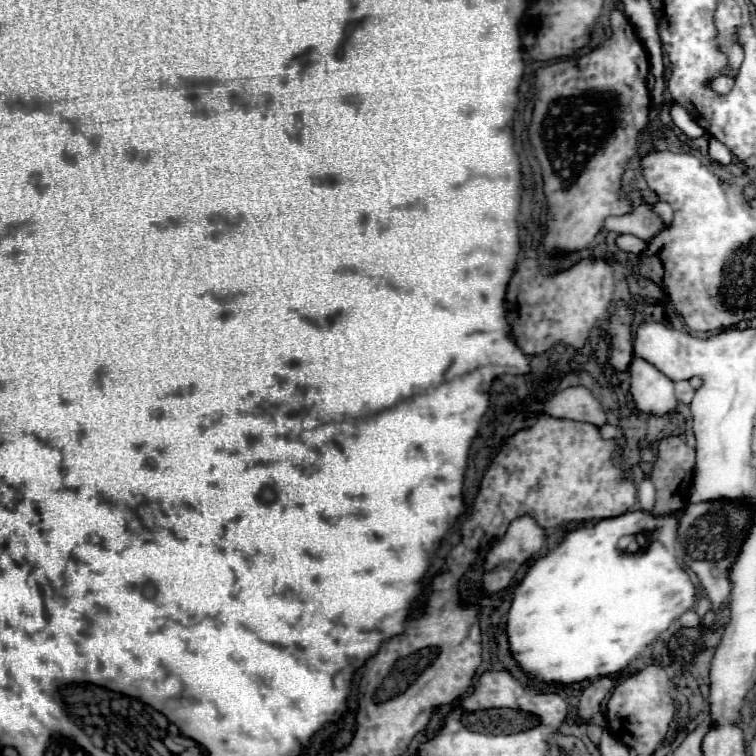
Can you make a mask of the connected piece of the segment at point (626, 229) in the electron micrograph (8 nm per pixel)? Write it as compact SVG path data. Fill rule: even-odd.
M641 202L633 212L625 216L611 216L605 222L605 230L633 234L645 242L649 242L655 234L659 234L663 226L665 226L663 218L653 212L653 206L649 202Z

